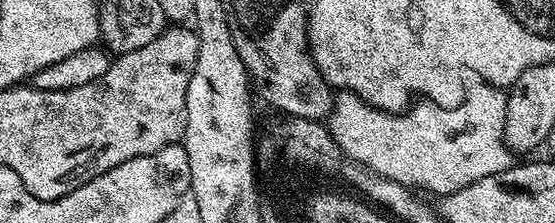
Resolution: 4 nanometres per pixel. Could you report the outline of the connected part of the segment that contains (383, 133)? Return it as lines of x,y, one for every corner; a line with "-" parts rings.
478,83
451,109
418,103
400,113
385,113
365,103
345,105
335,100
328,118
332,139
346,157
359,161
396,183
445,195
515,164
515,154
502,139
506,93
497,85

